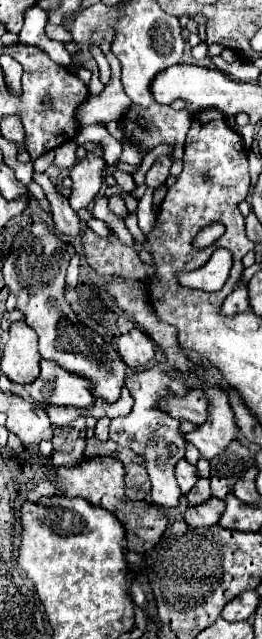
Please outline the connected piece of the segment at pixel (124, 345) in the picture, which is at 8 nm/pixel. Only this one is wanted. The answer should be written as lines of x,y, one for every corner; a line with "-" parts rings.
134,328
128,334
118,338
116,350
122,356
126,366
142,368
154,358
156,346
154,346
154,342
150,338
146,338
146,334
142,334
138,328

